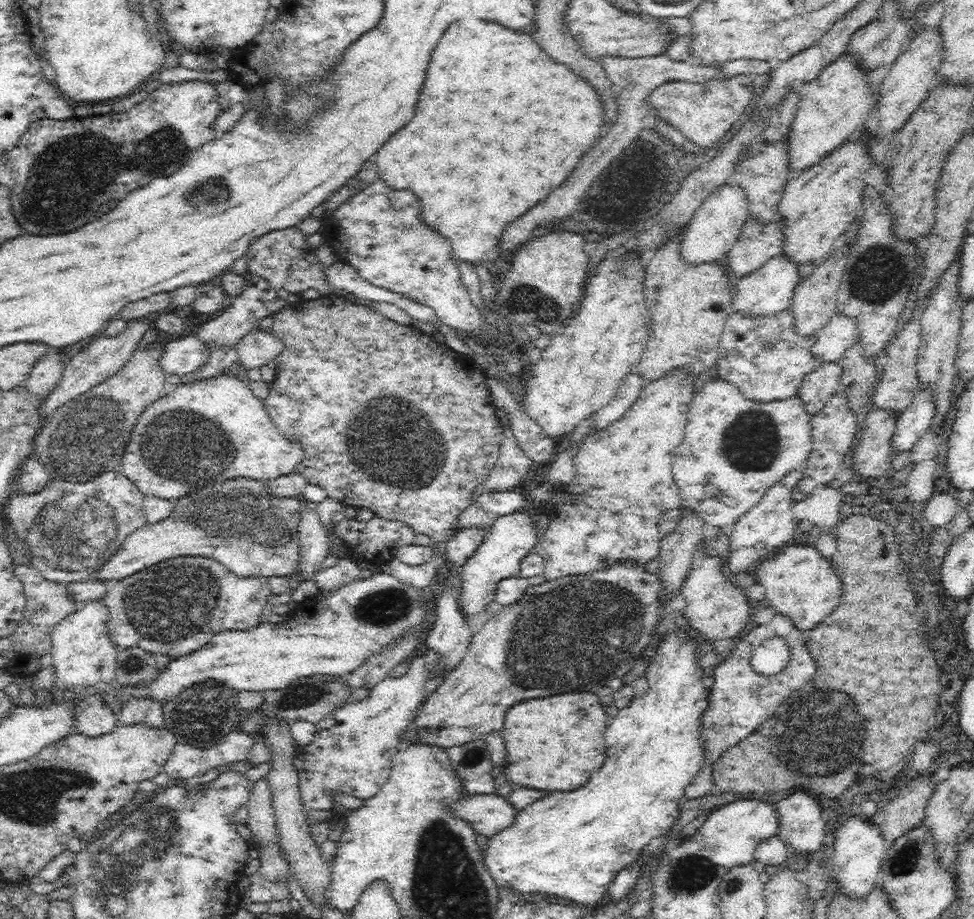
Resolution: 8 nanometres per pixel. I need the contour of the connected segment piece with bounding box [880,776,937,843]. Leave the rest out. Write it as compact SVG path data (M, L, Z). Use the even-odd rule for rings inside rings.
M916 776L910 778L892 800L892 804L887 804L887 817L880 823L880 829L889 843L892 843L899 835L905 834L909 829L915 828L926 817L926 808L930 798L935 793L937 787L936 780L932 776Z

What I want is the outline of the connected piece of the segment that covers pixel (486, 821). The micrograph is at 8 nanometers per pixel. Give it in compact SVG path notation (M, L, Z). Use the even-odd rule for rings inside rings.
M499 795L470 796L456 807L456 813L471 822L480 836L492 840L504 832L504 828L514 826L516 808Z

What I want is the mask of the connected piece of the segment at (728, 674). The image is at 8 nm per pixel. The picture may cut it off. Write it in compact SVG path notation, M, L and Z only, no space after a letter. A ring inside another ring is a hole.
M777 612L768 624L754 627L748 634L743 636L723 656L722 662L715 668L714 682L711 686L711 699L704 715L703 736L707 736L707 764L699 776L685 789L684 795L690 799L704 797L715 792L712 783L712 760L720 756L730 744L742 740L752 730L756 730L760 724L768 720L777 708L788 701L792 691L796 691L806 684L814 672L816 672L815 656L807 643L807 635L799 629L791 616L783 612ZM772 636L784 636L789 640L792 648L792 660L790 664L777 675L757 673L750 664L752 653L760 646L764 639Z

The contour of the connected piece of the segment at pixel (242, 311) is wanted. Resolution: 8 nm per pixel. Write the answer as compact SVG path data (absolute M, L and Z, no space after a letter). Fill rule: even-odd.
M247 272L244 276L244 287L234 297L234 302L226 309L222 309L217 315L212 315L211 321L206 322L198 329L196 335L206 340L210 346L213 344L237 344L242 336L250 330L258 328L260 321L268 316L273 317L282 308L288 306L287 300L280 298L277 290L272 287L267 278L258 274Z

